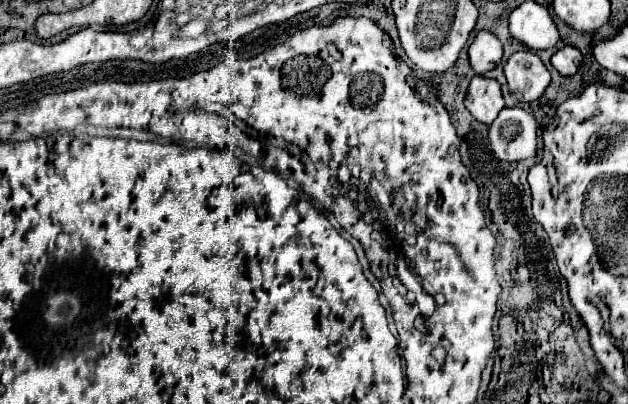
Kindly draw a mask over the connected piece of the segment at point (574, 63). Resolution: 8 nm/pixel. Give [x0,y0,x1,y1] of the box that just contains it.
[551,45,583,75]

